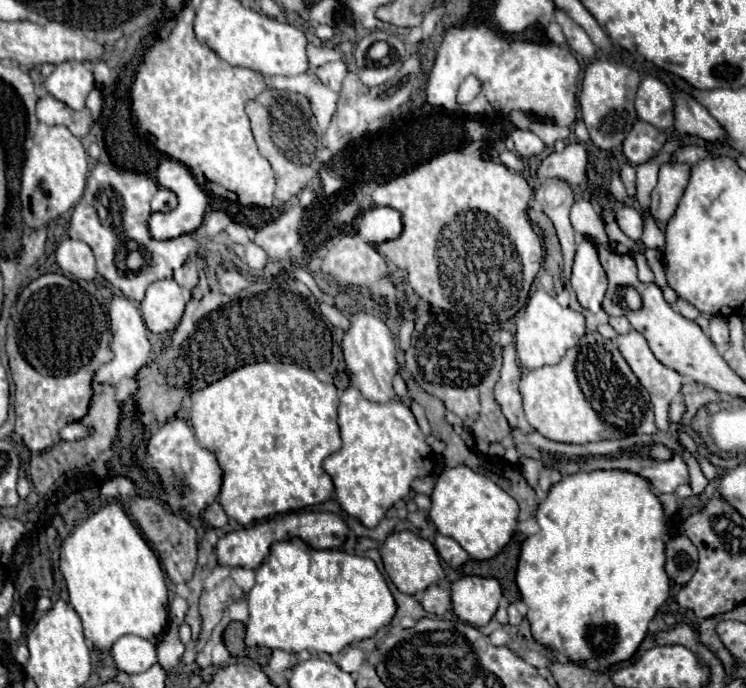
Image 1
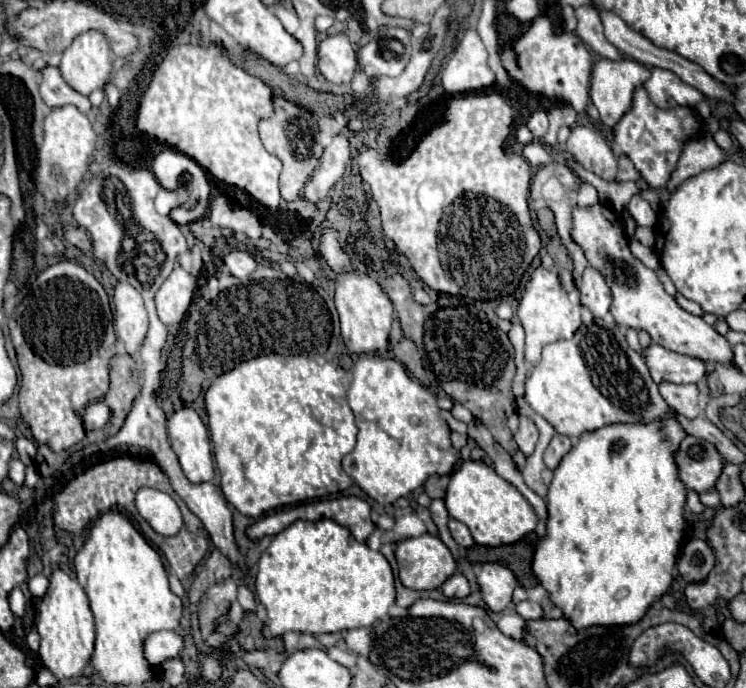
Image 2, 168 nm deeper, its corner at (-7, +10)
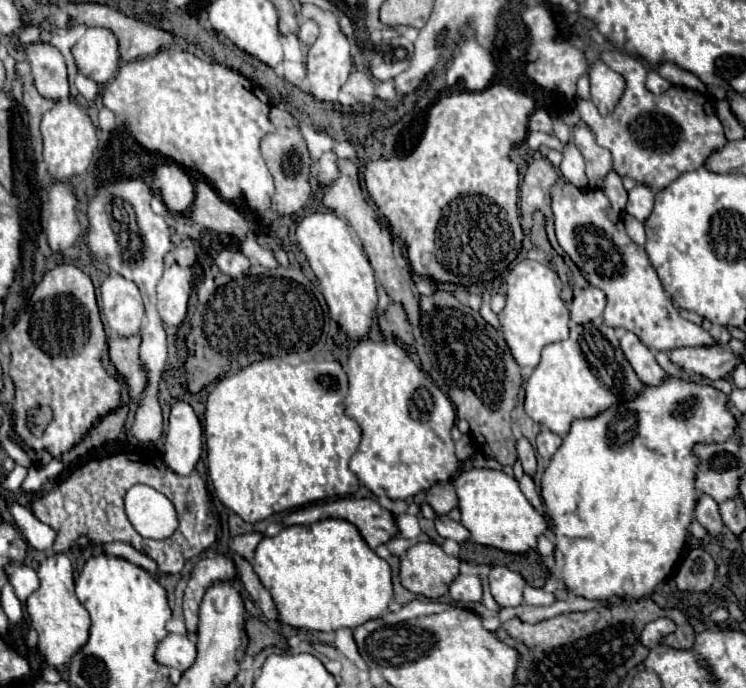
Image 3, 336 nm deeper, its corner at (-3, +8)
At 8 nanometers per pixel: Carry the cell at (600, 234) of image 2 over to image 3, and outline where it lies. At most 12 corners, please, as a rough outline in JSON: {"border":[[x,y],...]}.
{"border":[[551,189],[559,245],[651,351],[715,347],[601,189]]}

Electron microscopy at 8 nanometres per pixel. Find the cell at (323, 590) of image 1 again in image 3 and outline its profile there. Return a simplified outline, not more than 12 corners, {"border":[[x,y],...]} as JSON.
{"border":[[343,519],[285,527],[253,569],[283,627],[355,629],[391,567]]}

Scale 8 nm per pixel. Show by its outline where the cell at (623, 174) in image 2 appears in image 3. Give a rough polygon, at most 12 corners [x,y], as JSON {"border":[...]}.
{"border":[[611,171],[603,193],[617,215],[625,211],[627,191],[621,177]]}

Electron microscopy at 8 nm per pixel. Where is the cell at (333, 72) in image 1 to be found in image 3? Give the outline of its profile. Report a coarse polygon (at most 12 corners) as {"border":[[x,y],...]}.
{"border":[[315,5],[303,17],[319,23],[309,47],[309,93],[337,101],[353,71],[349,39],[337,17]]}

